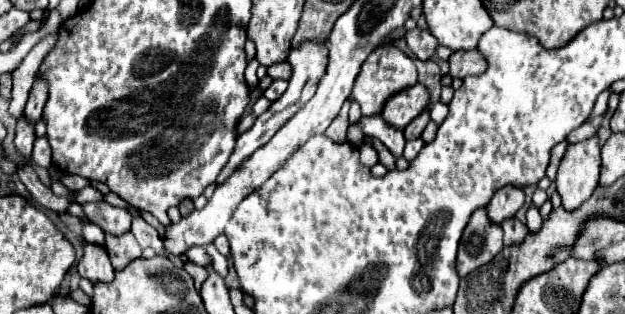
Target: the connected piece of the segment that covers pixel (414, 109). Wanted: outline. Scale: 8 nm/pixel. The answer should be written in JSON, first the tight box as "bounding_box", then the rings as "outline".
{"bounding_box":[382,83,430,129],"outline":[[[416,83],[394,93],[382,109],[382,119],[396,129],[406,129],[406,125],[420,115],[430,105],[430,93],[424,85]]]}

